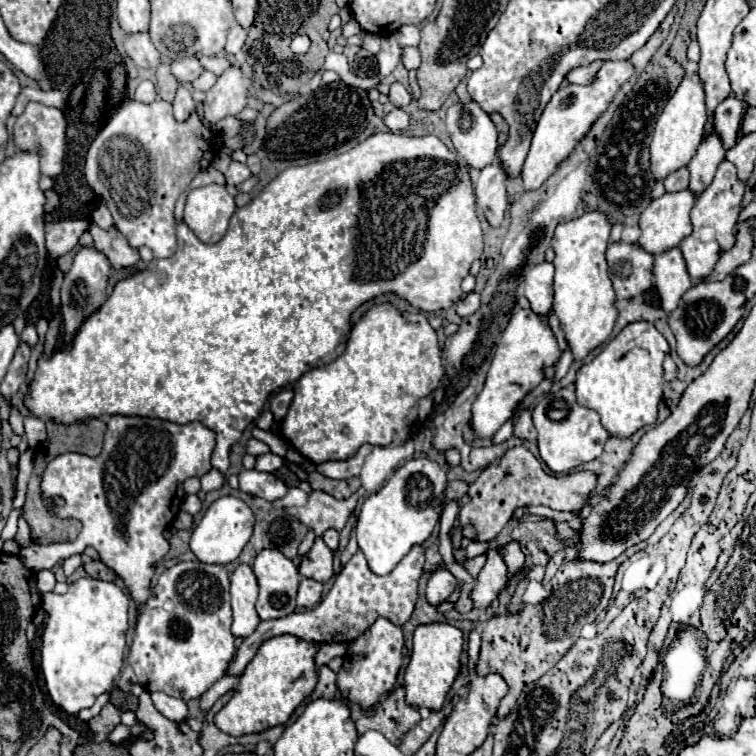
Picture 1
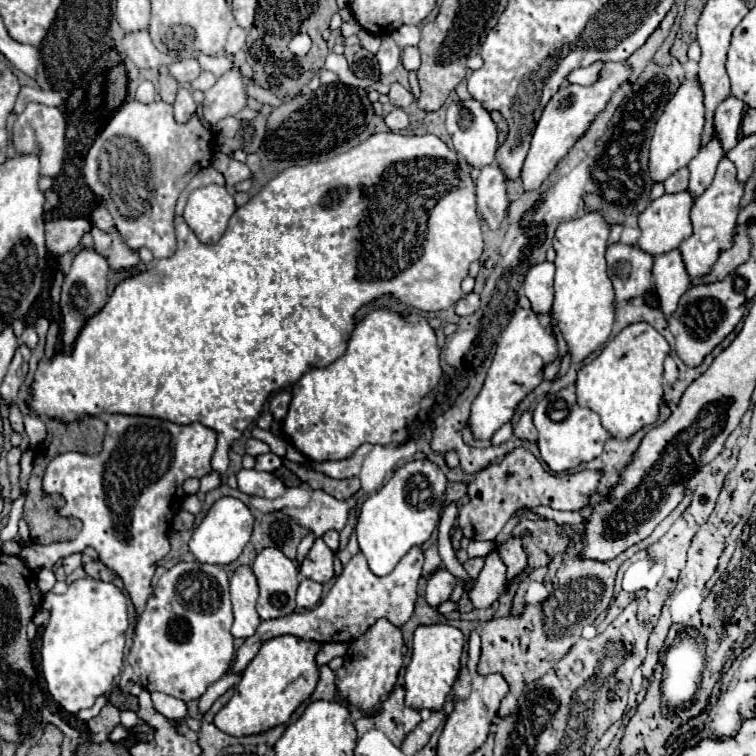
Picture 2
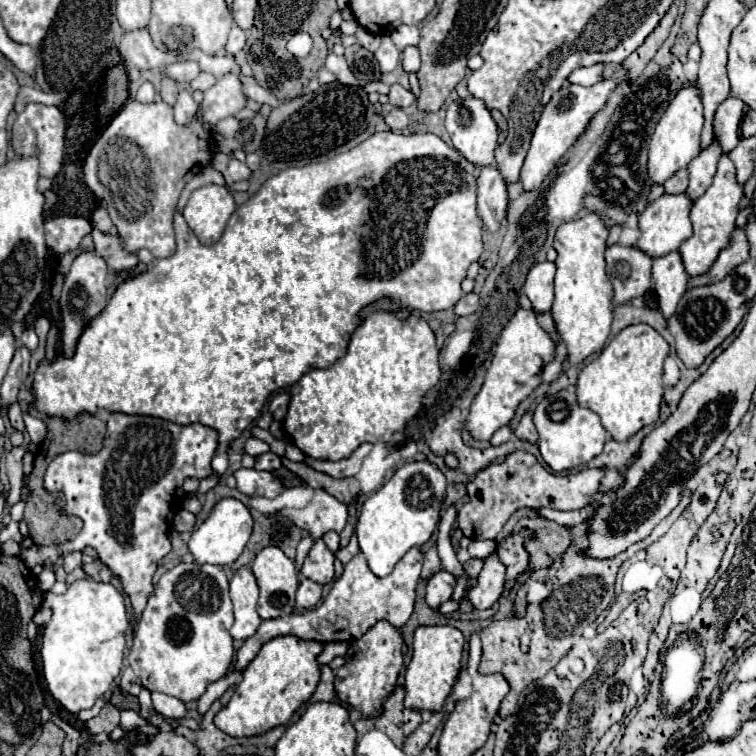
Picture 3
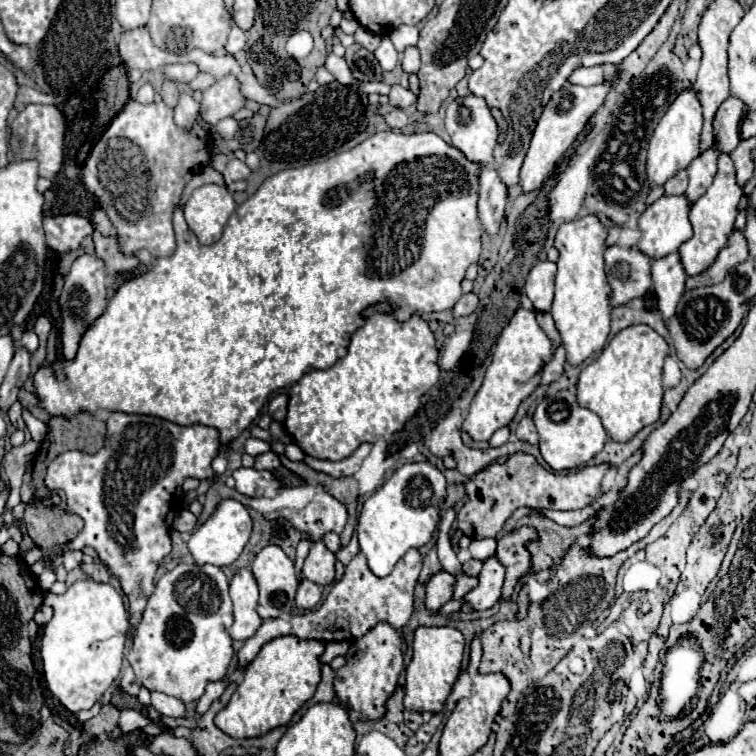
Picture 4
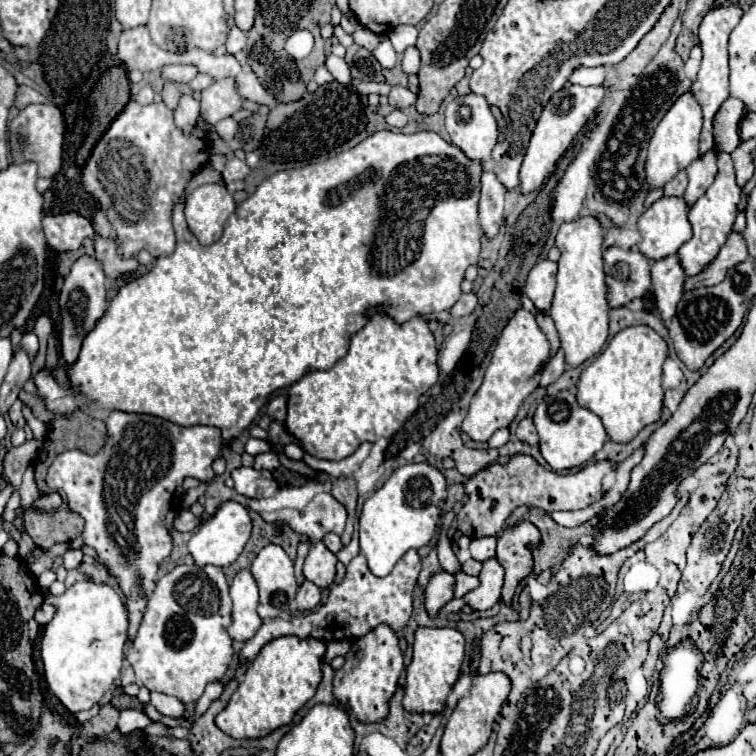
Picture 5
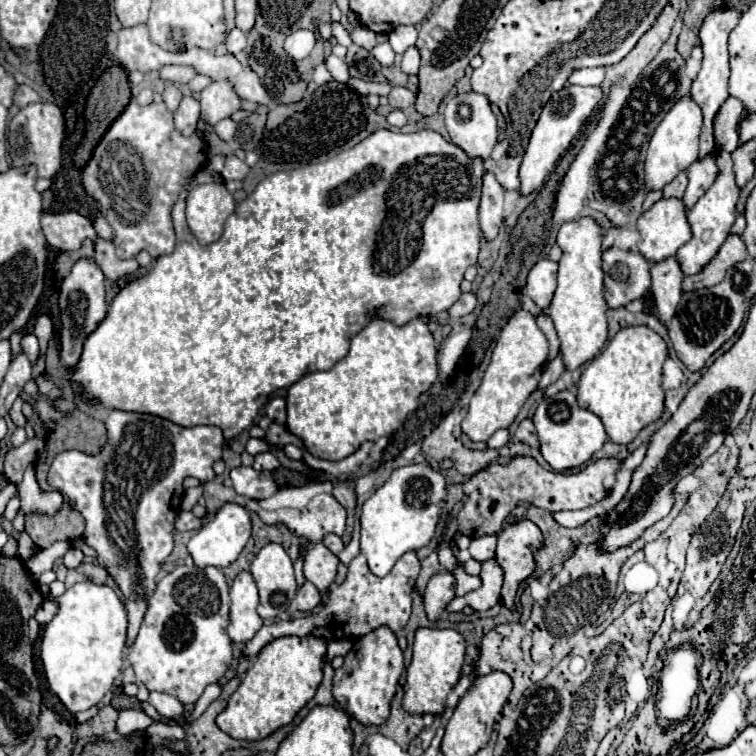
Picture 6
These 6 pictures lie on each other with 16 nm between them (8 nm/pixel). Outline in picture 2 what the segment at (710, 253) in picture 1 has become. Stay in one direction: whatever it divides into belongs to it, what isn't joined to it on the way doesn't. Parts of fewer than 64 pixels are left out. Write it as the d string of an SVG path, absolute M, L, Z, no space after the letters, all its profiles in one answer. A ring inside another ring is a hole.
M724 156L718 164L718 172L714 176L714 182L708 186L708 190L696 198L692 212L690 212L690 220L694 226L694 232L688 240L684 240L680 244L680 254L682 260L686 264L686 272L690 274L690 278L698 278L704 276L712 270L712 264L718 260L720 252L728 248L728 244L732 244L732 232L736 228L736 218L740 212L740 200L744 194L744 186L736 180L736 168L734 164Z

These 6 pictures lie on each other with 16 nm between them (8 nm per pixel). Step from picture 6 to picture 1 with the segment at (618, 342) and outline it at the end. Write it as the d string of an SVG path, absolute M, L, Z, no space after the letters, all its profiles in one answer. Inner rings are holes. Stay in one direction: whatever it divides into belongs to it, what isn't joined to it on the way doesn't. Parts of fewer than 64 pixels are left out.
M632 322L588 364L578 370L576 396L580 406L600 414L602 426L616 438L628 438L642 426L654 424L662 400L662 362L670 346L650 322Z

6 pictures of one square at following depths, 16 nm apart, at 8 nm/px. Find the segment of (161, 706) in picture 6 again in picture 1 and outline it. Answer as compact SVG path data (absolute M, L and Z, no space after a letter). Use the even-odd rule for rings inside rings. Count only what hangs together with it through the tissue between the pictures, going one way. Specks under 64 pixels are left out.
M152 692L152 702L160 714L164 714L168 720L182 722L188 716L188 706L184 700L168 696L164 692Z

